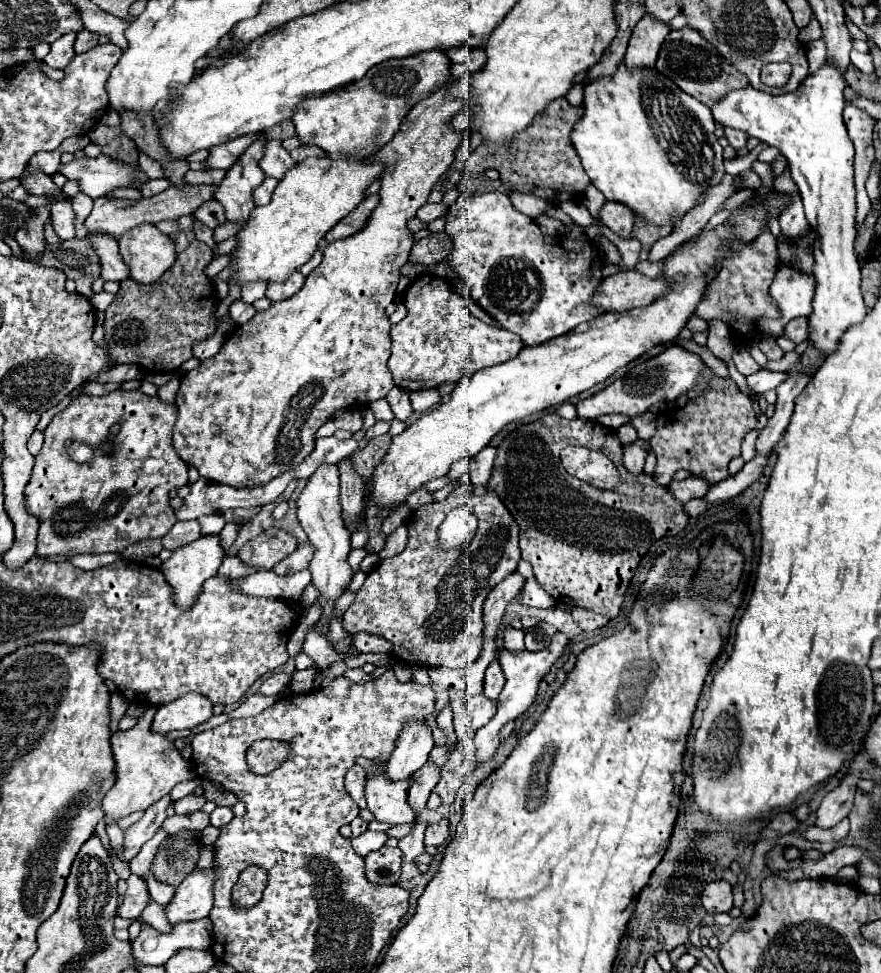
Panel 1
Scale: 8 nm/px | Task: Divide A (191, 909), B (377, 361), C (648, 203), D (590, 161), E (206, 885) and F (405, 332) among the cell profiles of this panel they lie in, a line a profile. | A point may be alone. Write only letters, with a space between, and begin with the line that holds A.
A E
B
C D
F

